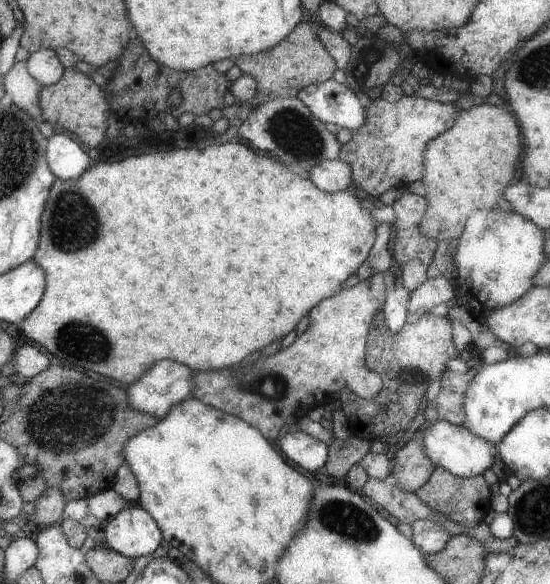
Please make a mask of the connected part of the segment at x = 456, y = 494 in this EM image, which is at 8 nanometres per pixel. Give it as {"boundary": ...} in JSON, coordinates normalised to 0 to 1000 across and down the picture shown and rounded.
{"boundary":[[[796,800],[787,807],[787,813],[769,834],[758,837],[753,844],[784,872],[805,878],[820,892],[831,892],[845,902],[860,902],[878,892],[878,885],[893,875],[893,844],[889,830],[882,824],[878,810],[862,817],[833,817],[816,810],[809,803]]]}

